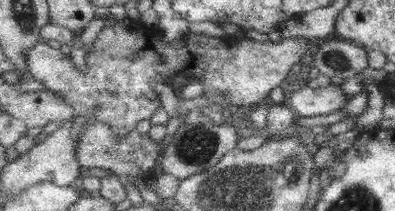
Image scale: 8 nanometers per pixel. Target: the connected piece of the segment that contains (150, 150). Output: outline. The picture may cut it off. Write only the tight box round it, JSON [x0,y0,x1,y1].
[78,120,159,179]

